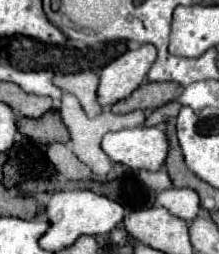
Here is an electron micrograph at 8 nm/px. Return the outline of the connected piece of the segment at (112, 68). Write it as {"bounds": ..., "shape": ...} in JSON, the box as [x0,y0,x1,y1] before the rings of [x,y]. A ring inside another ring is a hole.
{"bounds":[98,44,156,106],"shape":[[[142,44],[140,48],[128,50],[120,58],[104,66],[100,72],[98,102],[102,106],[108,106],[128,98],[142,84],[154,60],[156,48],[152,44]]]}

